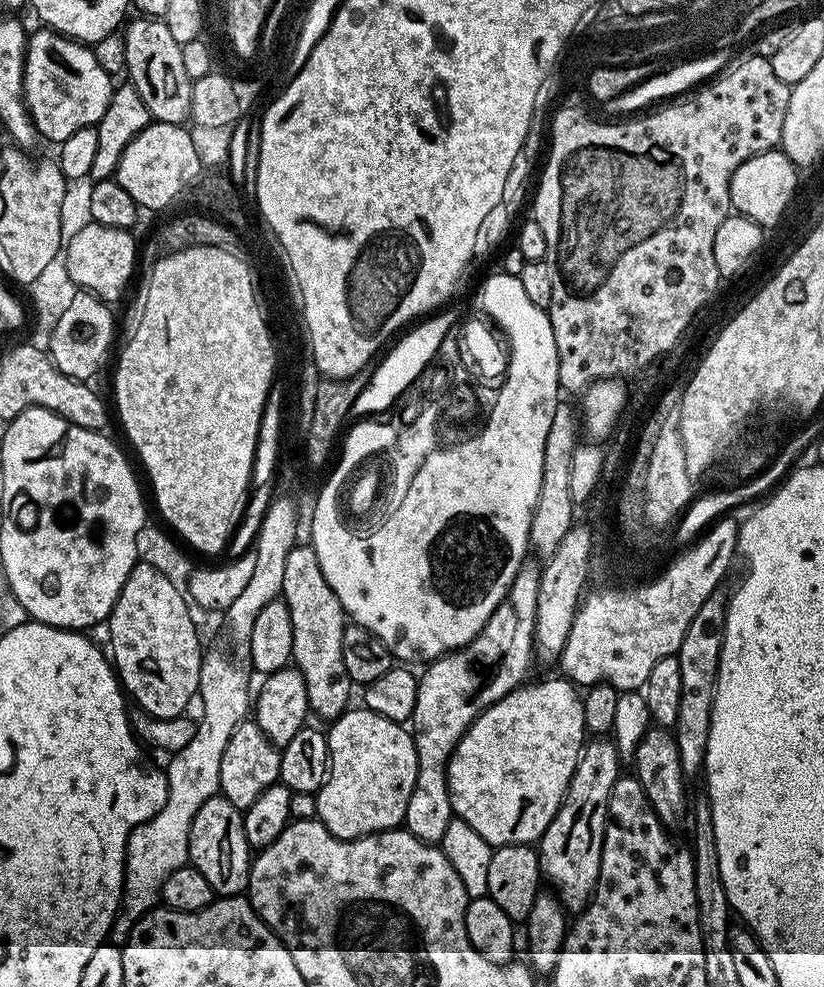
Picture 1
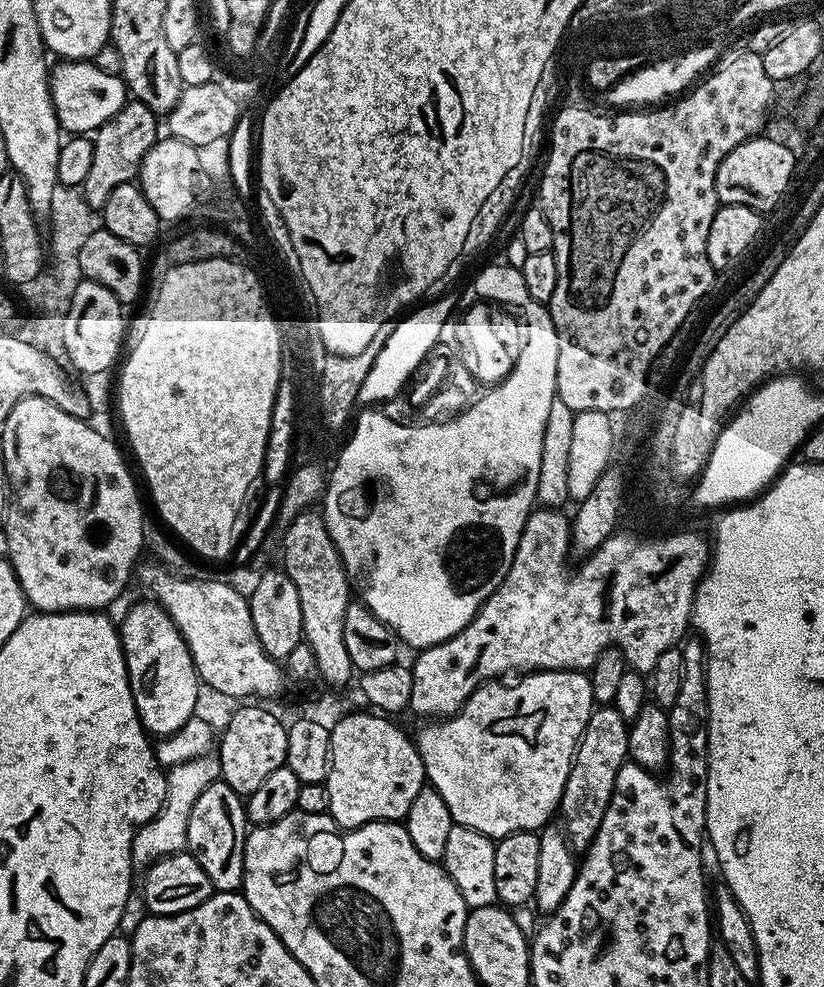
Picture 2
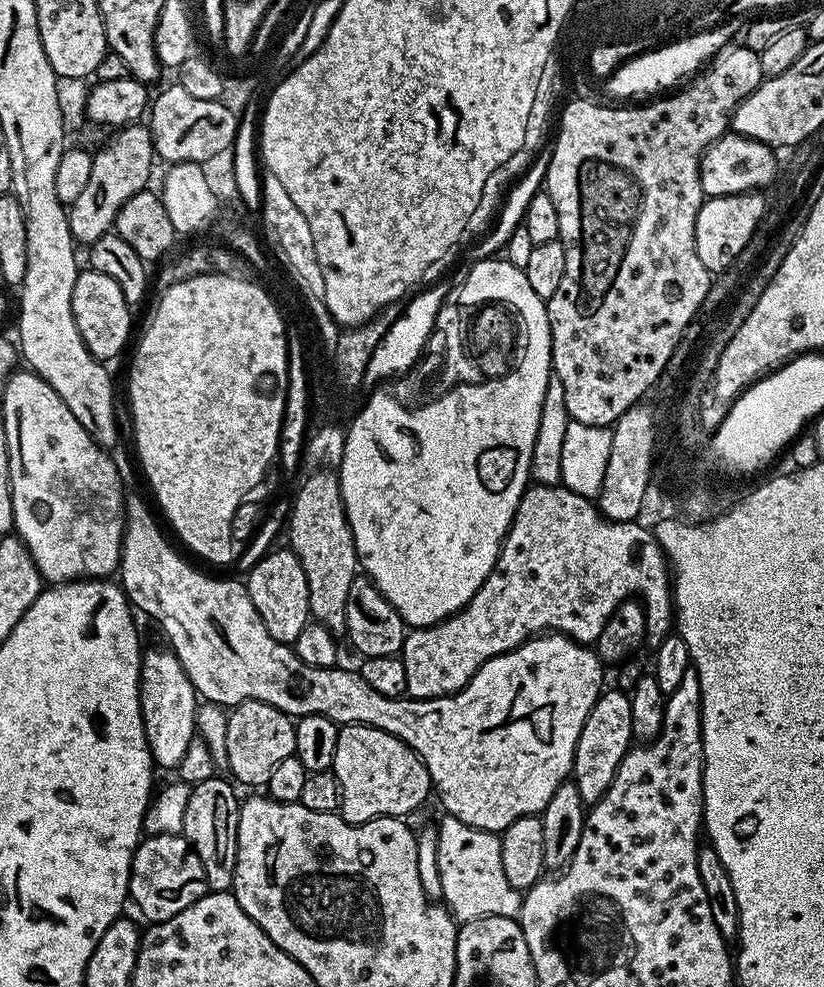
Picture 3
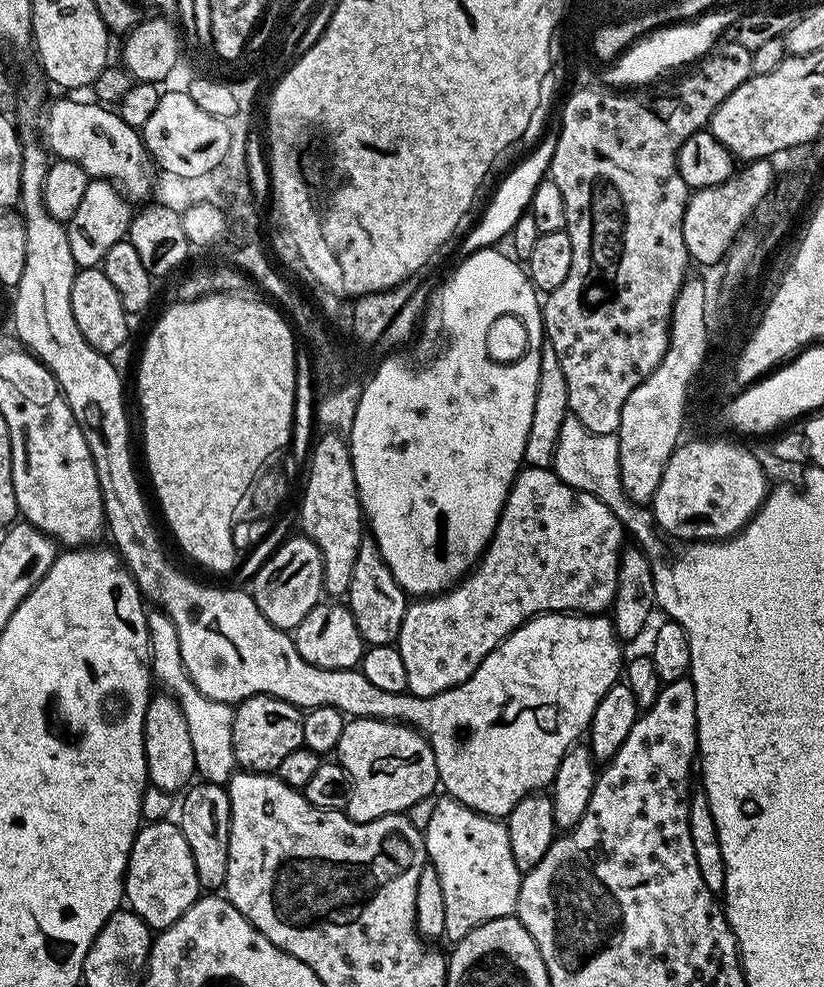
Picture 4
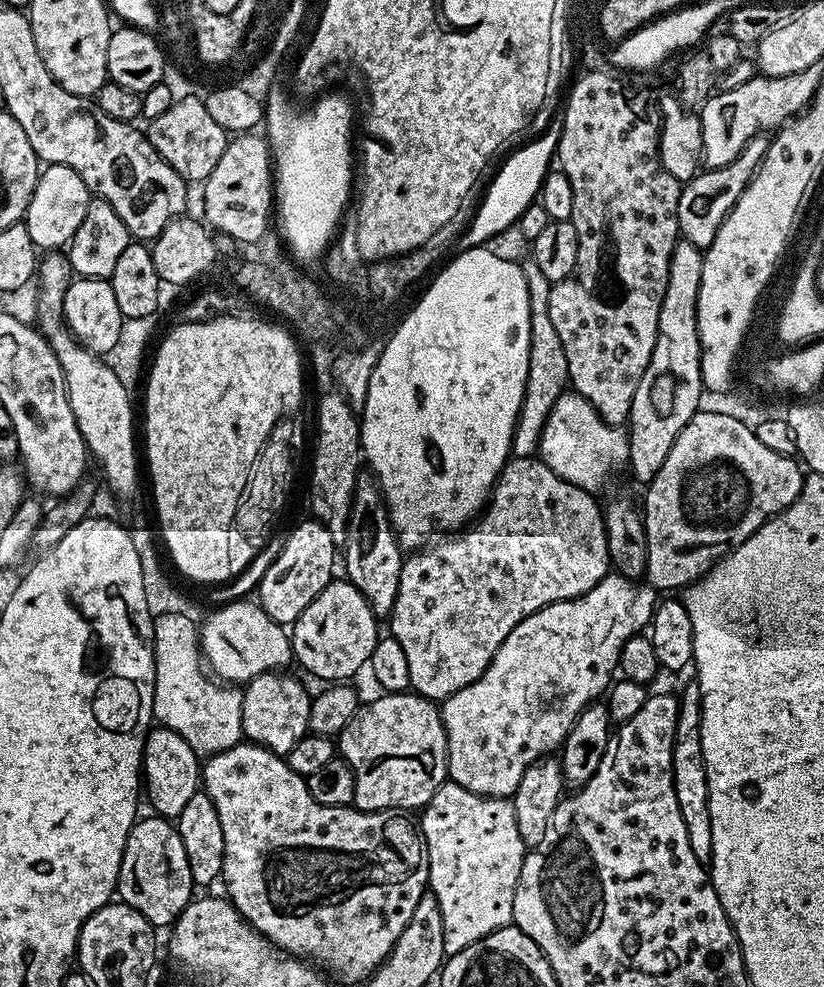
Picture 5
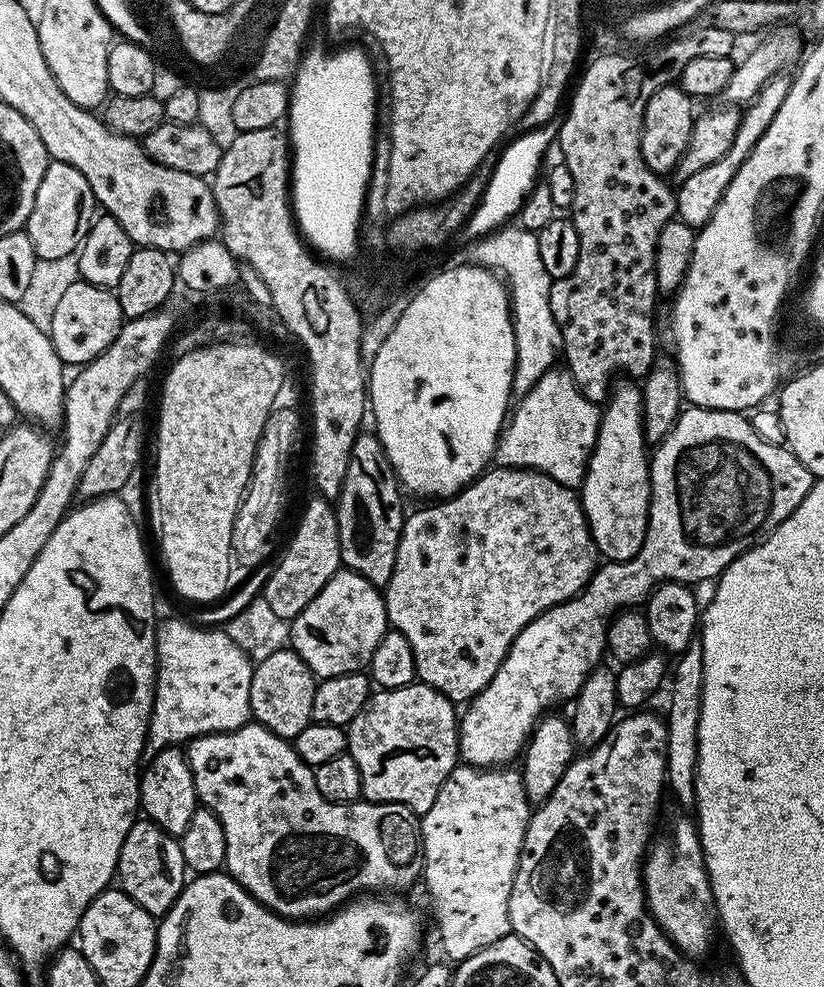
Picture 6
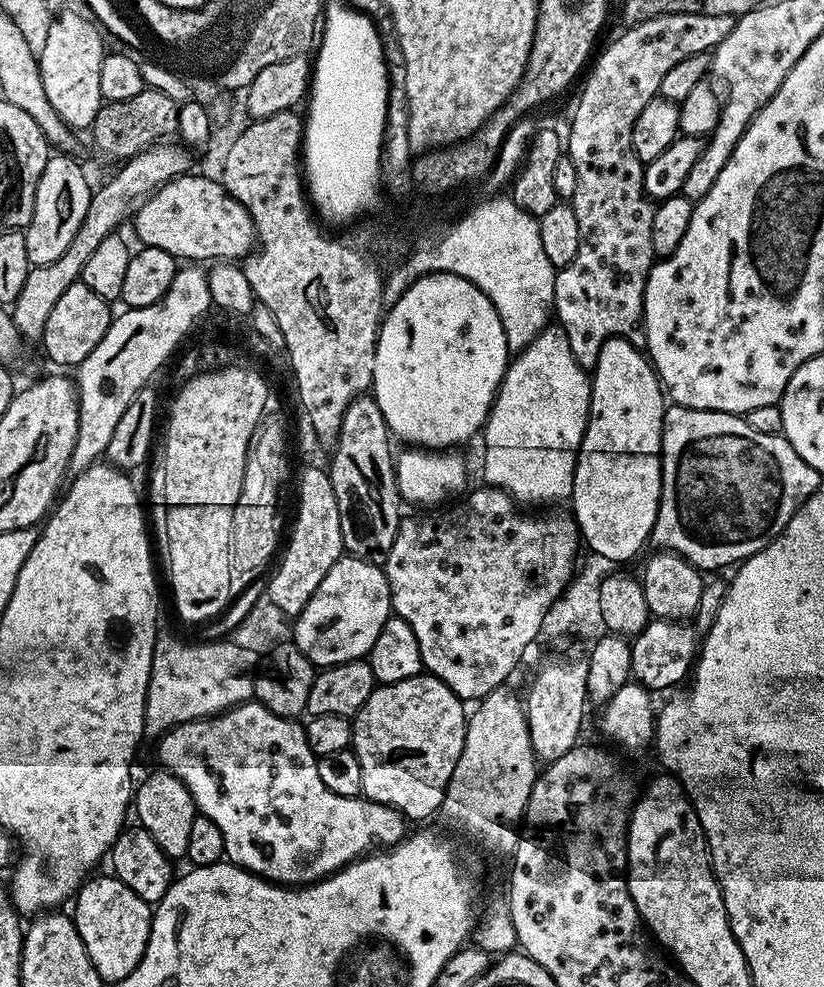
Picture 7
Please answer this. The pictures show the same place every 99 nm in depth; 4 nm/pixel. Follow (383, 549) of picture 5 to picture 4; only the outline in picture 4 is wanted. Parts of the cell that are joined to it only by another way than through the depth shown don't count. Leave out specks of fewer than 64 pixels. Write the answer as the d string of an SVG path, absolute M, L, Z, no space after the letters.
M364 539L358 546L358 558L354 562L354 571L350 574L346 607L350 610L365 645L396 644L400 639L402 618L409 603L409 597L394 582L394 574L390 574L382 554L376 549L376 541Z

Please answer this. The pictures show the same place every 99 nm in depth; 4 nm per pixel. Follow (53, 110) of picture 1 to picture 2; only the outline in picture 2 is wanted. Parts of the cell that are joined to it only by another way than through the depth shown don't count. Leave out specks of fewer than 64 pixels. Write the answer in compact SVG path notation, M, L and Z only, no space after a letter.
M65 60L53 63L48 77L50 94L61 129L68 134L92 134L101 128L129 99L130 93L120 76L102 74L94 62Z

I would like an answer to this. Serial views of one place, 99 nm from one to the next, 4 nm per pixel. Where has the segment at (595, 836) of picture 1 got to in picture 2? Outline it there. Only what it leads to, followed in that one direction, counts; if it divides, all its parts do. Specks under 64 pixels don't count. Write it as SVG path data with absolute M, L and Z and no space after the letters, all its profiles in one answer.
M596 706L586 722L586 730L580 735L580 745L572 757L572 769L558 809L559 815L564 815L562 827L573 849L587 850L602 826L602 814L606 814L606 806L610 806L618 770L622 770L628 760L628 725L629 721L618 714L616 707Z

